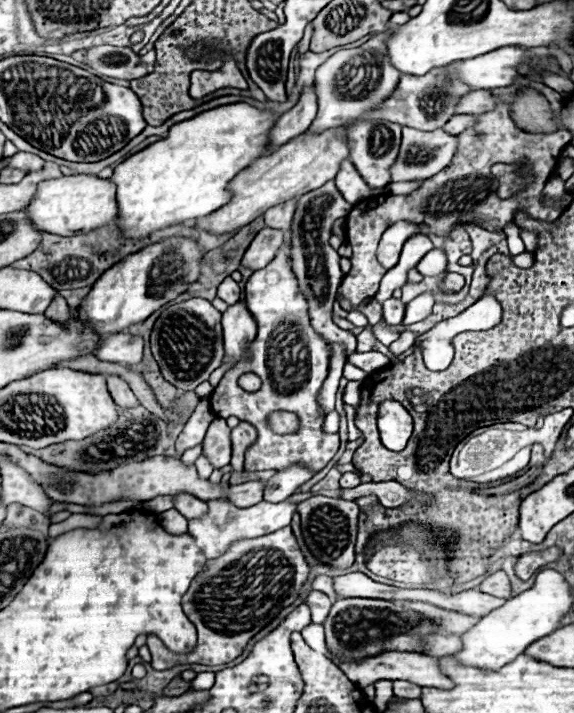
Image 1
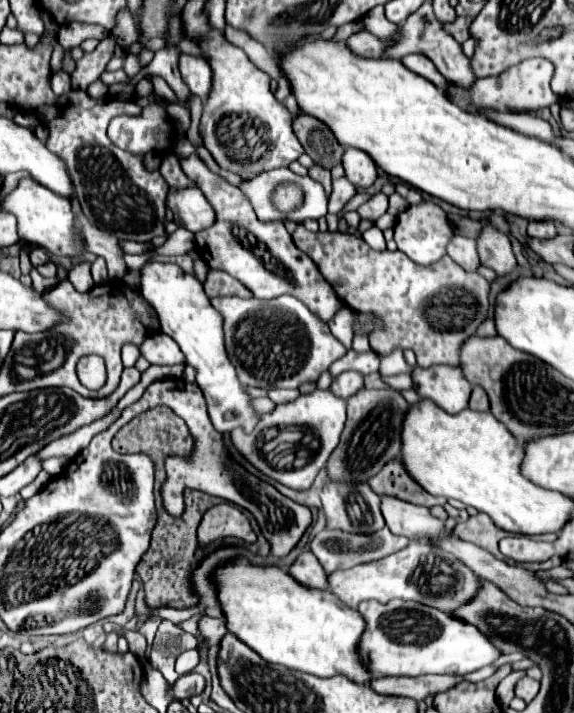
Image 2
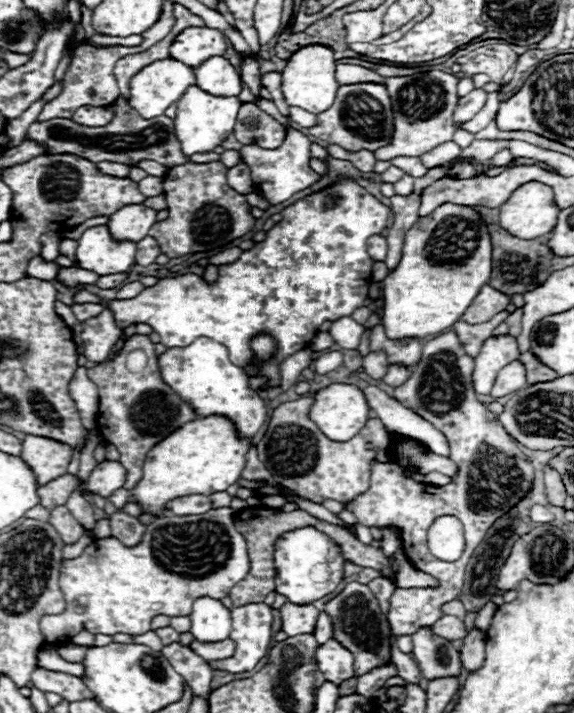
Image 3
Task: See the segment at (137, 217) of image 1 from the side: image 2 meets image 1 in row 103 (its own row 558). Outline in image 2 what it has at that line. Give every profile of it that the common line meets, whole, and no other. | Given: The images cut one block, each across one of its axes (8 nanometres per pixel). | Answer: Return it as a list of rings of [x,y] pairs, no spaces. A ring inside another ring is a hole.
[[[236,558],[220,568],[216,580],[220,606],[230,632],[266,662],[320,678],[346,676],[356,684],[370,684],[374,678],[358,650],[366,620],[334,592],[304,588],[302,584],[296,584],[288,572],[276,566],[250,566],[246,558]]]

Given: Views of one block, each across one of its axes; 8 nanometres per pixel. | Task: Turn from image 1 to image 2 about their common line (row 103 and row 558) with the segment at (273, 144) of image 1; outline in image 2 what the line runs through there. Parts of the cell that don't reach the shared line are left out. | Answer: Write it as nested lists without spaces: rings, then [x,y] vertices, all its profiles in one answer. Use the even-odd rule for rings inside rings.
[[[302,552],[296,562],[290,566],[290,576],[298,580],[300,584],[308,588],[318,588],[318,590],[330,590],[328,586],[328,574],[322,570],[320,562],[312,552]]]

